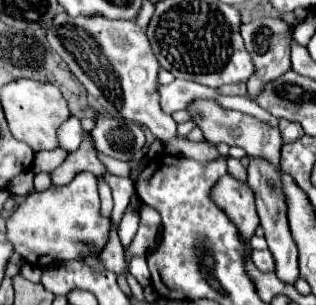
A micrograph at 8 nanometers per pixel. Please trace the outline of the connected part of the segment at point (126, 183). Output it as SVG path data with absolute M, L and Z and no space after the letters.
M106 175L104 177L106 183L112 187L112 195L114 195L114 211L110 221L114 223L114 229L118 229L120 219L124 217L124 211L130 203L130 197L134 195L134 183L130 177L116 177L116 175Z

